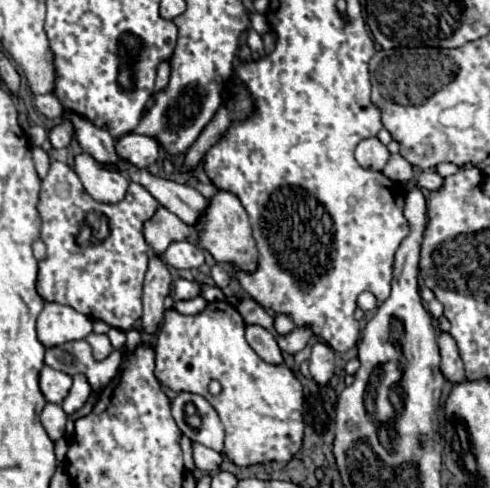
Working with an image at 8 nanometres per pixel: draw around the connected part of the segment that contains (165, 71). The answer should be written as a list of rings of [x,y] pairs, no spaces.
[[[161,62],[161,64],[159,64],[159,68],[157,68],[155,92],[157,92],[157,90],[163,90],[163,88],[167,86],[167,82],[169,82],[169,72],[171,72],[171,68],[169,68],[169,62]]]

